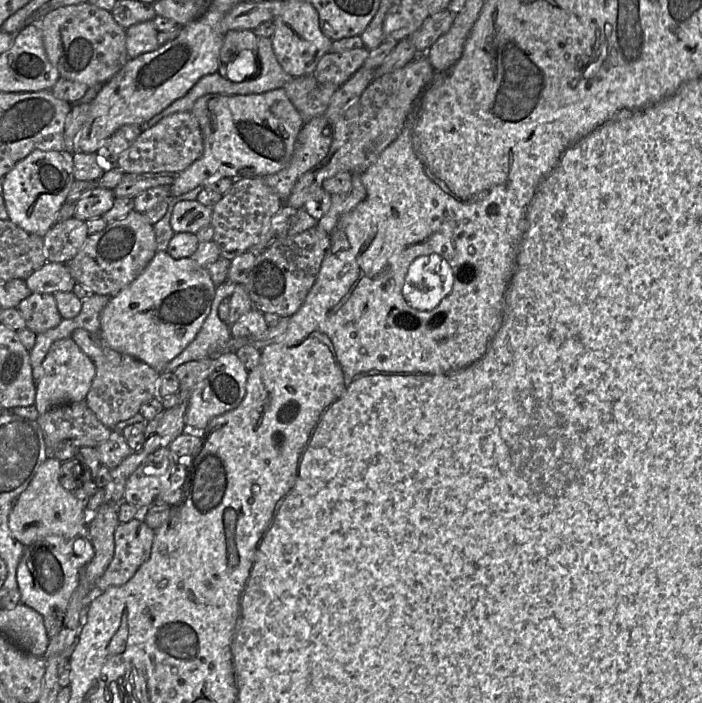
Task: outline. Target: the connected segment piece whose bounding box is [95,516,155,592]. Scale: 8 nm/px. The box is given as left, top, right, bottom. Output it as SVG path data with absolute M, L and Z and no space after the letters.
M141 516L119 523L114 533L114 554L102 576L96 581L98 592L127 583L150 557L155 531Z

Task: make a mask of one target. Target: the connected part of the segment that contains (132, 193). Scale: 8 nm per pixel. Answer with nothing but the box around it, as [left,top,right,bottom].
[113,173,179,198]

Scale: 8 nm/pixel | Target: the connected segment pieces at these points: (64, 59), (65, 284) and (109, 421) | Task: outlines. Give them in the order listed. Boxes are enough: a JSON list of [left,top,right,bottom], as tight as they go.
[[39,3,128,87],[25,261,76,294],[85,336,160,428]]

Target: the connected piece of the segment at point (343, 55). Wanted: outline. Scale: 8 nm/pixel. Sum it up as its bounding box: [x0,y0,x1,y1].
[312,47,369,84]

